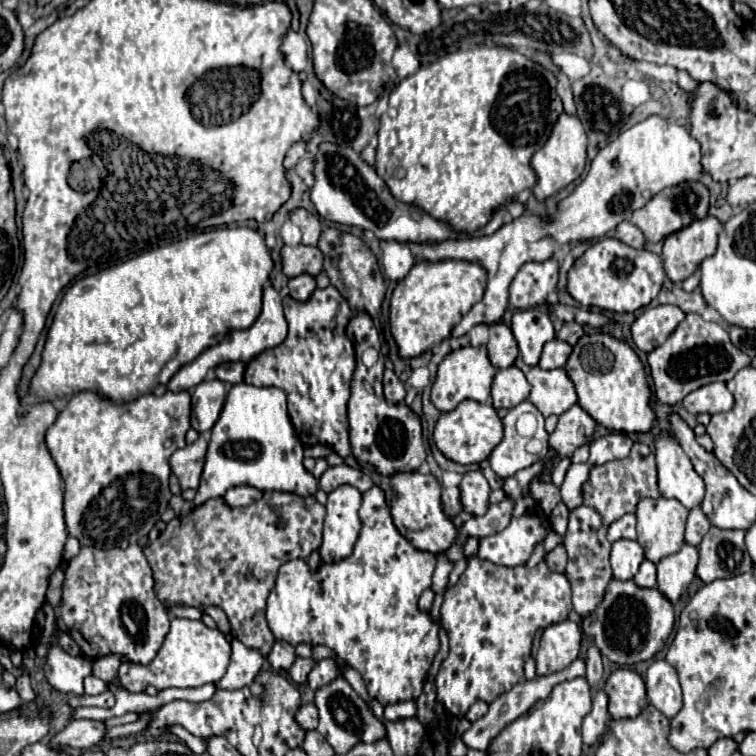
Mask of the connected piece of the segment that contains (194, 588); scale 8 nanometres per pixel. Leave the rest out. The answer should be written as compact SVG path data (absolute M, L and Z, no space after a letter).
M266 491L264 497L248 507L230 507L224 503L222 497L216 497L216 499L208 499L206 503L202 503L200 507L194 507L186 517L174 517L168 527L160 533L158 539L150 541L150 545L144 547L144 555L150 563L150 569L154 573L154 591L156 591L156 597L162 601L162 603L170 603L172 607L174 605L184 605L184 607L204 607L204 605L214 605L214 607L220 607L228 621L230 621L230 627L232 627L232 635L238 637L246 647L254 647L258 649L264 657L268 655L268 649L272 649L274 645L274 637L272 637L272 631L266 631L266 599L268 599L268 593L272 591L274 587L274 581L276 581L276 573L278 573L278 567L290 559L308 559L310 553L314 549L320 547L320 541L322 541L322 523L324 523L324 515L326 515L326 509L324 505L320 505L314 497L298 497L294 493L280 493L280 491Z

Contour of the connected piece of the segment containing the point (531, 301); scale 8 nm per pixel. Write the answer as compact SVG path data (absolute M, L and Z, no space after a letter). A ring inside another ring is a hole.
M550 257L542 263L526 263L510 285L510 305L514 309L530 309L546 303L546 297L558 283L558 259Z

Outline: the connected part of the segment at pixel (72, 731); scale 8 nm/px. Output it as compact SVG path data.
M74 719L62 733L58 733L50 745L64 745L72 749L92 749L102 743L106 735L106 723L94 719Z

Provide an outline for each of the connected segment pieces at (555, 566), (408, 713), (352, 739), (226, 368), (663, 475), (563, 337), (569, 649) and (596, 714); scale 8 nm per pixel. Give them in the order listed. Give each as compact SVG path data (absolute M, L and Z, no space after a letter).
M556 545L552 551L548 551L546 553L546 557L544 557L544 561L546 561L546 565L548 565L548 569L552 569L552 571L556 571L556 573L562 573L564 571L564 565L566 565L566 553L564 553L564 547L562 545Z
M400 701L396 705L386 705L384 707L384 717L388 721L398 721L406 717L416 717L416 703L414 701Z
M338 675L332 683L316 689L314 693L314 705L318 707L320 713L320 725L318 733L330 743L334 753L346 753L352 749L352 745L364 741L378 741L380 737L386 737L384 725L374 717L372 709L358 697L358 693L348 685L348 681Z
M236 361L236 363L222 363L216 367L216 377L224 383L240 383L244 377L244 363Z
M660 433L654 443L654 455L660 493L678 499L686 509L700 505L704 497L704 481L692 469L692 463L678 441L668 433Z
M564 323L562 325L562 329L556 333L556 339L560 339L560 341L566 341L568 345L576 345L576 341L580 339L584 335L584 329L582 329L582 325L578 325L578 323Z
M570 619L546 627L536 653L536 675L550 675L568 667L580 655L580 641L582 631Z
M598 691L592 703L592 711L584 717L582 723L582 741L586 745L594 745L602 739L606 723L608 723L610 715L608 715L608 697L604 691Z

